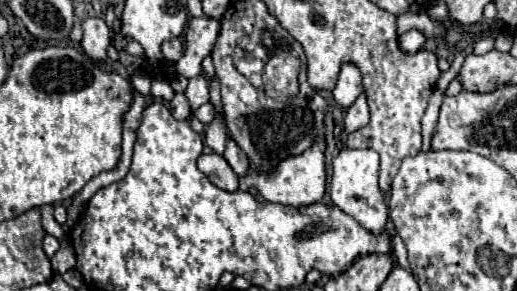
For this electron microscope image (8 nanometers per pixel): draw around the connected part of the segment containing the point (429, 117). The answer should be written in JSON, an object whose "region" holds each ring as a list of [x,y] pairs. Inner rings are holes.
{"region":[[[435,90],[431,94],[431,100],[429,100],[429,106],[427,106],[427,112],[423,116],[423,146],[421,146],[421,152],[429,152],[431,150],[431,134],[433,134],[433,128],[435,128],[435,122],[437,122],[437,112],[439,112],[439,106],[441,106],[441,100],[443,100],[443,92],[441,90]]]}

